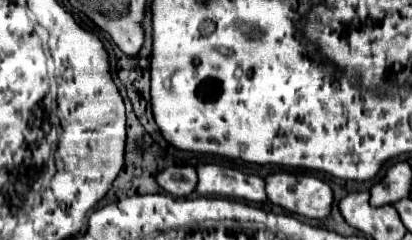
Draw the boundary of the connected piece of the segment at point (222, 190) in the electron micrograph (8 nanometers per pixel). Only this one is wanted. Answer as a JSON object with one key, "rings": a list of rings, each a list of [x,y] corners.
{"rings":[[[199,163],[197,169],[197,193],[215,195],[215,197],[233,197],[253,203],[265,201],[265,183],[257,175],[247,175],[237,169],[219,165],[219,163]]]}

